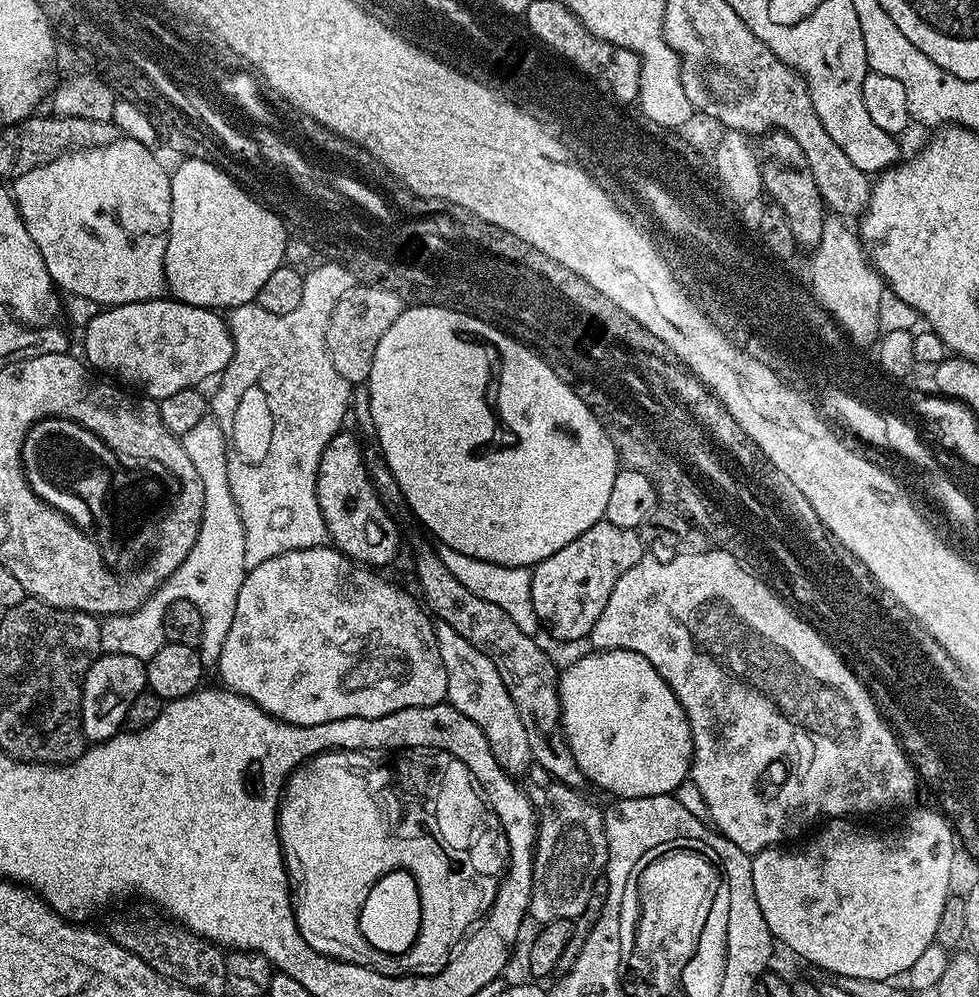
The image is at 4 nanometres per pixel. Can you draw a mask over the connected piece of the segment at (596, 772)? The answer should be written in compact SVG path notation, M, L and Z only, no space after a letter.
M588 650L568 669L559 673L560 727L562 735L574 754L578 770L582 770L589 785L597 784L612 798L621 800L646 798L650 795L673 793L679 784L689 779L692 771L692 731L690 722L678 698L666 682L634 650Z

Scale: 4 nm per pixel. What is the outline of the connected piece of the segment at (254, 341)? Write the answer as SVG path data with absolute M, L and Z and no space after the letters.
M320 262L317 268L307 269L304 272L304 293L302 302L298 302L298 307L290 310L290 314L270 314L270 310L262 310L260 305L253 302L243 304L231 309L227 313L226 319L228 329L232 331L232 341L234 342L234 354L232 362L224 369L222 379L219 381L220 389L216 392L216 397L211 397L210 412L222 426L222 434L228 443L228 461L226 462L226 474L230 474L230 494L234 494L234 502L238 506L238 514L242 518L242 526L246 530L246 566L248 569L254 566L262 566L270 558L278 554L286 554L290 550L302 550L303 548L318 548L328 540L326 522L322 518L322 510L318 506L318 494L316 493L316 479L318 478L318 466L322 462L322 450L330 442L330 438L337 436L345 427L344 415L348 412L348 399L351 398L353 389L346 378L334 368L334 362L330 362L330 354L326 346L326 326L330 314L334 314L334 304L342 294L346 294L354 286L352 272L340 262Z

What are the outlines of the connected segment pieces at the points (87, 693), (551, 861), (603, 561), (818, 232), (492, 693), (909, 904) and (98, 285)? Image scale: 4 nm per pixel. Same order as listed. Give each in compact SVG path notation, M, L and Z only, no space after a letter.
M104 652L97 656L90 670L84 675L82 690L82 732L85 741L99 742L108 740L121 731L126 710L130 710L130 702L138 698L138 694L146 688L146 664L138 658L130 658L130 654Z
M552 782L543 789L544 809L538 812L538 827L536 830L536 857L534 858L534 886L530 894L528 916L537 920L537 925L543 926L559 920L575 921L586 910L592 897L596 881L605 875L607 866L607 838L604 833L605 813L595 808L584 797L583 791L571 788L565 784Z
M602 519L590 530L578 534L570 546L562 546L558 554L550 554L542 563L532 568L532 581L530 582L530 594L534 602L534 614L540 620L541 629L546 633L549 632L556 640L580 640L591 637L594 630L594 622L606 610L606 602L622 574L630 570L638 561L646 555L646 544L642 539L641 533L634 528L623 528L614 526L610 521Z
M769 130L759 137L761 153L768 152L768 157L760 160L760 177L764 183L767 199L778 205L782 214L790 222L797 245L802 248L814 248L822 238L822 226L826 219L826 209L820 199L820 191L814 182L814 174L794 138L785 132Z
M437 623L436 645L442 658L442 666L446 670L446 686L448 687L447 703L454 706L466 718L474 721L486 734L486 742L490 742L490 750L494 750L494 758L510 775L523 777L534 764L530 754L530 738L526 738L526 726L522 726L522 718L518 718L518 710L506 694L506 686L502 686L502 678L498 678L498 670L494 670L494 662L482 654L454 626Z
M920 808L917 812L912 812L908 816L908 824L904 824L901 826L897 832L888 832L885 836L879 836L876 832L867 832L864 828L859 828L859 823L853 822L848 818L832 818L827 821L823 825L824 829L821 830L820 833L817 834L816 837L813 838L812 841L809 842L805 848L796 848L791 852L791 847L788 846L777 846L774 848L767 848L766 850L762 850L761 852L755 853L752 856L752 877L754 878L754 898L758 898L758 906L762 910L762 918L766 918L766 926L771 930L773 937L777 941L780 940L785 944L786 947L789 948L790 951L793 952L796 956L801 956L802 959L805 960L808 964L813 964L816 968L821 968L824 972L833 972L836 978L846 977L846 978L866 978L866 979L878 979L878 980L889 980L891 981L894 976L903 977L909 970L914 966L914 962L918 962L918 957L922 955L922 950L926 950L926 946L930 946L931 944L936 943L935 940L935 930L938 927L938 922L941 921L941 915L943 907L945 906L950 893L953 891L952 888L952 855L955 854L956 848L958 852L958 840L954 835L954 829L948 819L947 816L944 815L943 812L939 810L933 810L931 812L928 808Z
M121 138L111 140L108 144L97 144L95 146L85 146L83 148L65 151L63 154L54 157L48 164L43 164L34 170L30 170L26 174L17 176L11 185L10 191L16 201L16 208L20 212L20 217L26 226L26 230L30 230L30 238L34 238L34 242L46 262L46 270L52 276L53 285L60 290L65 288L72 295L65 304L63 301L62 312L64 308L69 322L77 324L77 329L82 330L86 327L101 312L101 306L158 300L165 295L164 255L166 254L168 227L170 226L172 178L169 169L166 170L160 165L160 160L161 157L157 153L151 152L146 148L143 139Z

